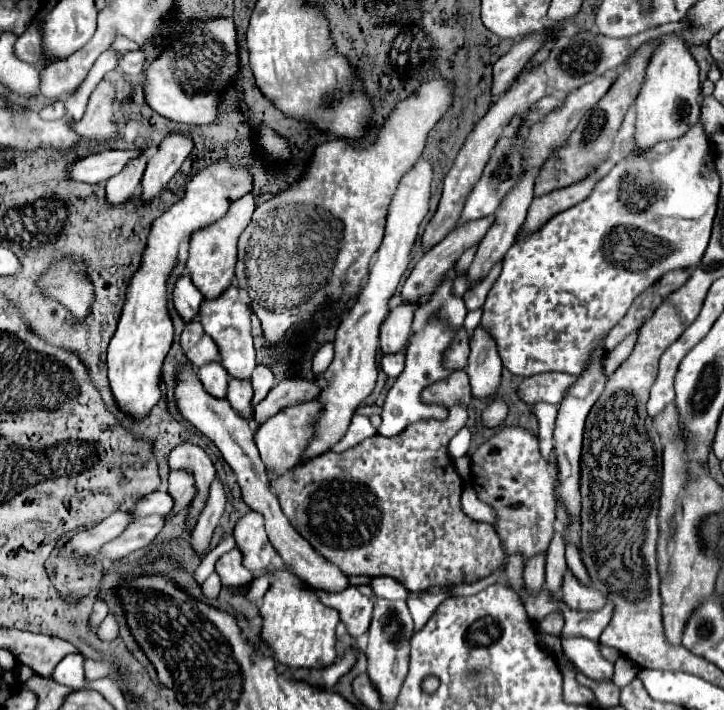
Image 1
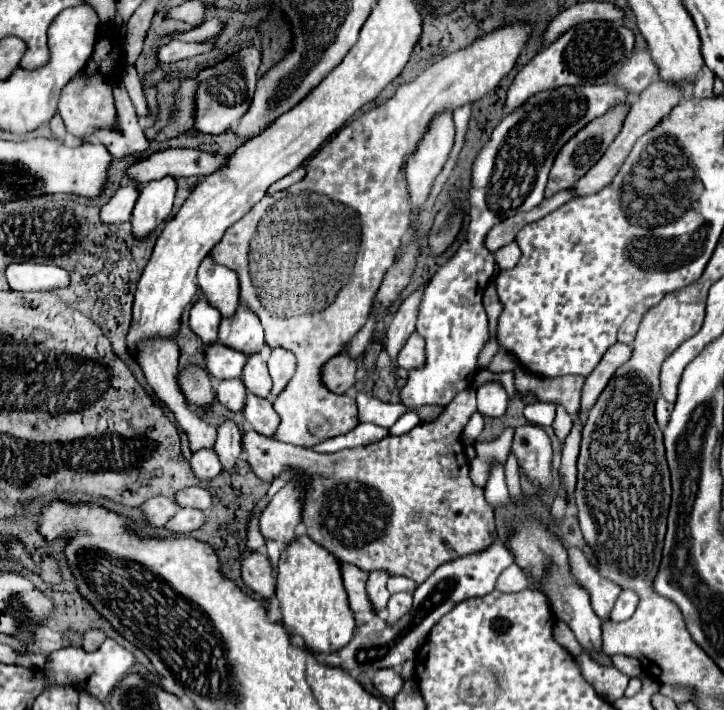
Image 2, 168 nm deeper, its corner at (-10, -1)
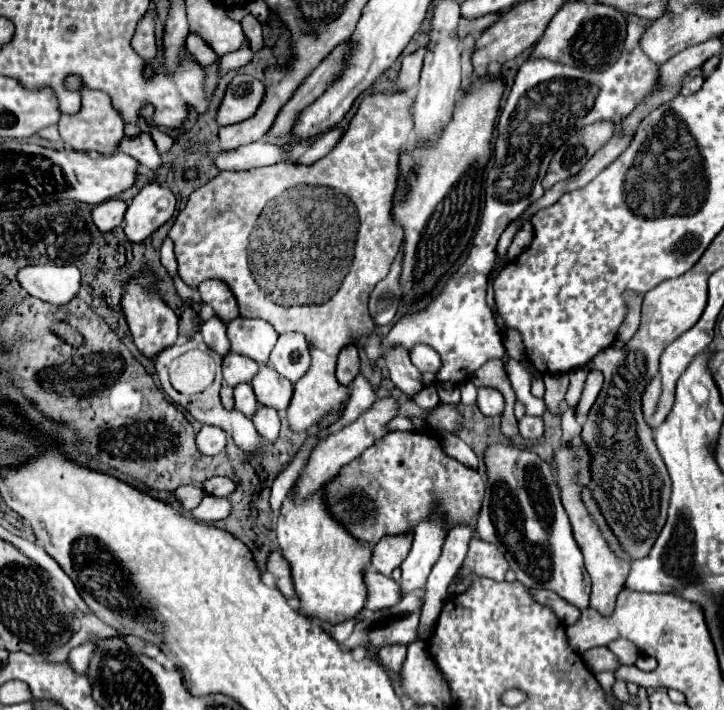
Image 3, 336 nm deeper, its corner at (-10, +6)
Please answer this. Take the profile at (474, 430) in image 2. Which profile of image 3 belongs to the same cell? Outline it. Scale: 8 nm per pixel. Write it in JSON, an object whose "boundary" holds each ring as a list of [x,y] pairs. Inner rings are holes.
{"boundary":[[[468,381],[460,387],[462,391],[462,405],[474,405],[476,403],[476,387]]]}

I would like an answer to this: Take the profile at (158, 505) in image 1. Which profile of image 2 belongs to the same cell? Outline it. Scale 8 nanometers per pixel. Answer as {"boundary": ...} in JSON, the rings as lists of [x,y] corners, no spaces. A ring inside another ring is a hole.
{"boundary":[[[190,486],[180,490],[174,500],[178,502],[178,506],[194,506],[198,510],[210,510],[212,508],[212,494],[206,488],[200,486]]]}

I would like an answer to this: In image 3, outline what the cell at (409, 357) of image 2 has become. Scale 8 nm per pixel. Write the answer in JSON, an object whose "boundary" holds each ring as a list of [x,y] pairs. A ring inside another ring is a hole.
{"boundary":[[[414,345],[410,349],[410,359],[420,373],[424,373],[424,371],[436,373],[436,369],[440,369],[438,353],[434,349],[430,349],[428,345]]]}

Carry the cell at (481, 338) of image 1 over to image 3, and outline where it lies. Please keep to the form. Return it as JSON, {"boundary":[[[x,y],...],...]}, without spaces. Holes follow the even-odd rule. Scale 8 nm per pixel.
{"boundary":[[[482,387],[482,389],[478,389],[478,407],[488,417],[502,415],[502,411],[504,411],[504,397],[502,397],[502,393],[498,389]]]}

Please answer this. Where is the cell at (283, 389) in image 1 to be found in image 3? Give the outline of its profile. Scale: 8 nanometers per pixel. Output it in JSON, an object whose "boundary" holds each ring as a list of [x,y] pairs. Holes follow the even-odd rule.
{"boundary":[[[346,345],[342,347],[336,363],[336,377],[342,385],[350,385],[354,377],[360,371],[360,357],[358,357],[358,347],[356,345]]]}

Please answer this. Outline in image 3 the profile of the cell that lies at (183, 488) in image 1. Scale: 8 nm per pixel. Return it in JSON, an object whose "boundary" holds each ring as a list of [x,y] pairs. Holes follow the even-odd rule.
{"boundary":[[[204,425],[200,429],[200,433],[196,435],[196,447],[198,447],[198,451],[202,455],[214,457],[214,455],[218,455],[226,447],[226,433],[222,429]]]}

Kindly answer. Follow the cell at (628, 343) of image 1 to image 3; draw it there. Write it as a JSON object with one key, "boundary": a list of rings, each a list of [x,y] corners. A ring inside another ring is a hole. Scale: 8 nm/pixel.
{"boundary":[[[592,369],[588,373],[582,397],[580,397],[578,405],[576,405],[576,415],[586,415],[588,413],[588,409],[594,405],[598,393],[600,393],[600,389],[602,389],[602,373],[598,369]]]}

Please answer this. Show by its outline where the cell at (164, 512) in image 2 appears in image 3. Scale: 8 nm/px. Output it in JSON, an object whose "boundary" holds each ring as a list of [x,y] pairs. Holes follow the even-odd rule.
{"boundary":[[[196,483],[196,485],[184,485],[184,487],[178,487],[178,489],[174,491],[174,497],[178,499],[182,511],[194,509],[204,495],[206,495],[206,493],[204,493],[202,485],[198,485],[198,483]]]}

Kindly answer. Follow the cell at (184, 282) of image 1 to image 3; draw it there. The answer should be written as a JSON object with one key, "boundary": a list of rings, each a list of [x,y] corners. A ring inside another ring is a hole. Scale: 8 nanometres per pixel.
{"boundary":[[[212,315],[210,319],[206,319],[206,321],[202,323],[200,333],[202,333],[204,343],[206,343],[212,351],[216,351],[216,353],[220,353],[220,355],[224,355],[224,353],[230,351],[230,341],[228,341],[228,337],[226,337],[226,323],[220,321],[216,315]]]}

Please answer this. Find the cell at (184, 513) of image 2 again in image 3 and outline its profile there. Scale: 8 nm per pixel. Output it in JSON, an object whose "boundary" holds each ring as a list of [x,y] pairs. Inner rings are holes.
{"boundary":[[[206,495],[198,507],[194,507],[192,517],[196,521],[204,521],[204,523],[212,523],[212,521],[220,521],[230,513],[230,501],[226,497],[212,497]]]}

